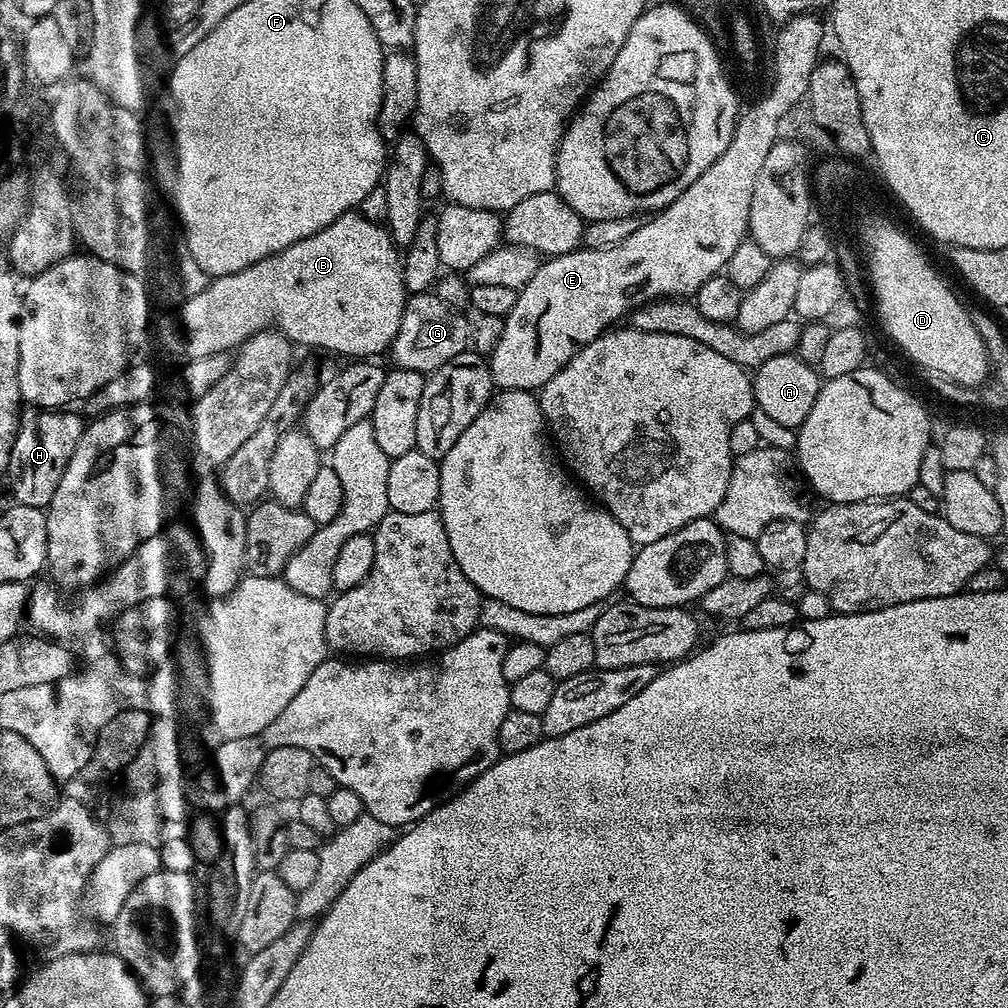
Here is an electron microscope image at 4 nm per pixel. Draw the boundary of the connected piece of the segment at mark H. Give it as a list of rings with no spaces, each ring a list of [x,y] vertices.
[[[40,410],[21,423],[18,434],[14,438],[14,446],[10,450],[10,466],[6,473],[7,491],[11,499],[22,506],[34,506],[47,509],[54,498],[54,490],[58,490],[58,482],[62,482],[62,474],[66,474],[66,466],[82,438],[86,424],[72,413],[72,410]]]

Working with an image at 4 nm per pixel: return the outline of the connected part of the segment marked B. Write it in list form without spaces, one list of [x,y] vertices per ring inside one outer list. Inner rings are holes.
[[[353,210],[344,216],[340,216],[334,222],[330,222],[330,226],[318,230],[318,234],[294,242],[294,246],[282,250],[277,256],[267,256],[265,260],[258,262],[254,266],[246,266],[246,270],[238,270],[234,274],[209,279],[206,290],[202,290],[202,294],[194,294],[194,298],[185,300],[183,304],[173,311],[176,313],[169,320],[162,321],[157,328],[155,325],[154,336],[156,332],[156,340],[164,347],[165,354],[173,356],[174,359],[180,360],[179,362],[187,362],[210,354],[218,354],[219,352],[231,353],[240,345],[245,344],[254,334],[269,330],[279,330],[296,346],[309,344],[312,348],[325,348],[328,352],[337,352],[340,356],[348,356],[344,358],[376,358],[379,352],[387,353],[391,349],[404,317],[405,299],[406,289],[404,286],[404,265],[402,263],[401,249],[392,241],[391,235],[383,223],[367,220],[366,217],[360,215],[359,211]]]

